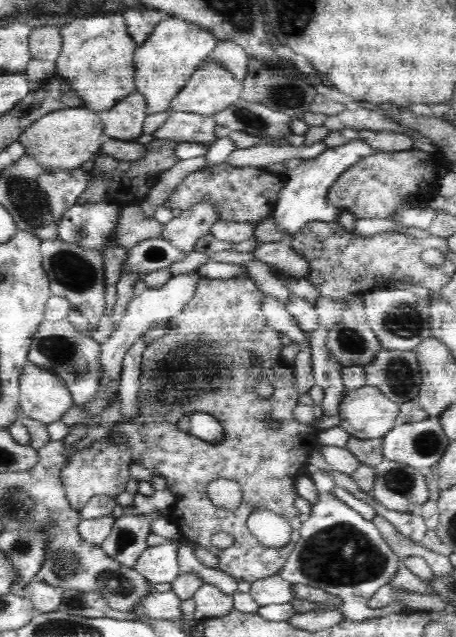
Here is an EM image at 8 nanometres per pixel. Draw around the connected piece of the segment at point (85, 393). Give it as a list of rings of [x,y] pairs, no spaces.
[[[67,319],[58,323],[44,320],[31,341],[28,353],[28,360],[53,368],[66,380],[73,391],[75,407],[82,409],[90,408],[101,397],[104,368],[100,357],[100,344],[92,342],[86,334],[78,334]]]

